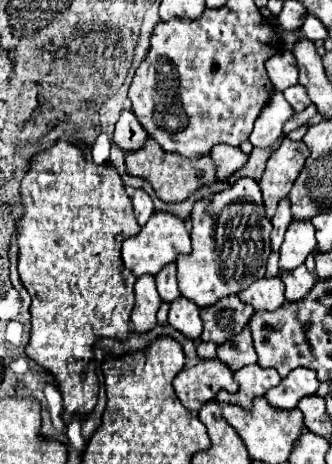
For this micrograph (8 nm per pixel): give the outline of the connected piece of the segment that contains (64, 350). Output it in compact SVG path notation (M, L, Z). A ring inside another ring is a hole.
M68 136L60 138L54 146L50 146L44 152L38 152L30 158L30 166L28 172L24 174L22 182L20 182L20 204L22 204L22 216L16 220L16 238L18 238L18 274L20 280L24 284L24 288L28 290L28 294L32 296L32 306L30 306L30 314L32 314L32 332L30 332L30 344L26 346L26 354L36 360L42 368L46 368L54 380L58 382L58 388L64 396L64 422L68 422L70 414L88 414L94 404L96 404L96 396L98 396L98 384L96 384L96 372L94 372L94 358L92 358L92 344L96 342L96 338L100 336L110 336L110 338L126 338L130 332L130 312L132 312L132 304L134 304L134 282L136 276L132 272L128 272L128 268L124 268L122 260L120 260L120 248L122 242L128 236L134 236L140 230L140 224L136 222L134 210L132 210L132 198L126 192L126 186L122 182L122 176L118 174L118 170L112 164L96 164L92 160L92 152L90 146L86 142L78 142L76 138L68 140Z

